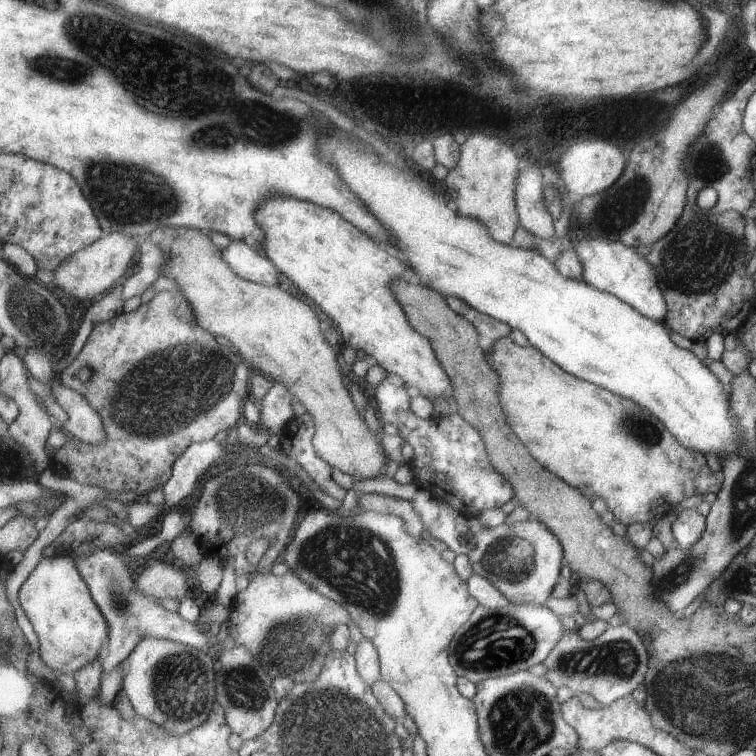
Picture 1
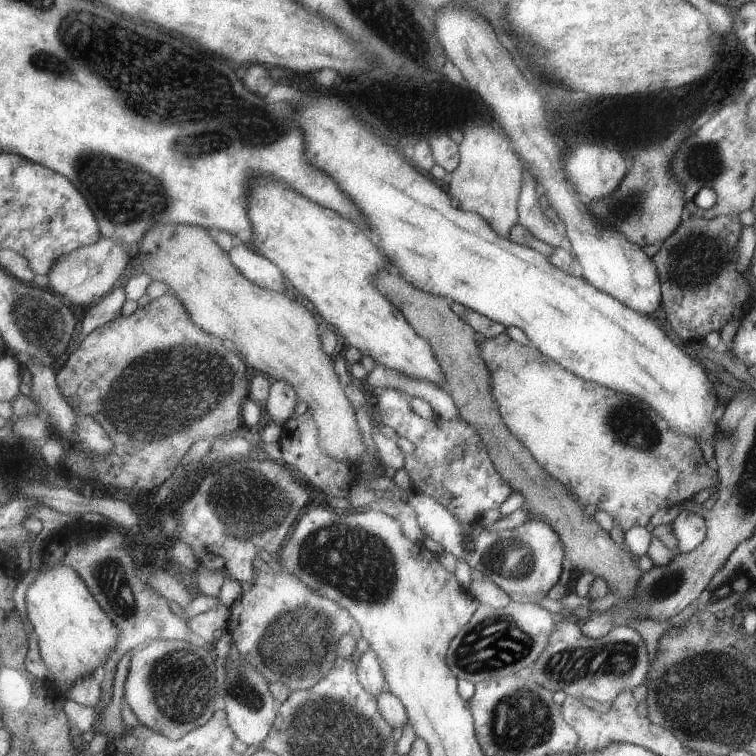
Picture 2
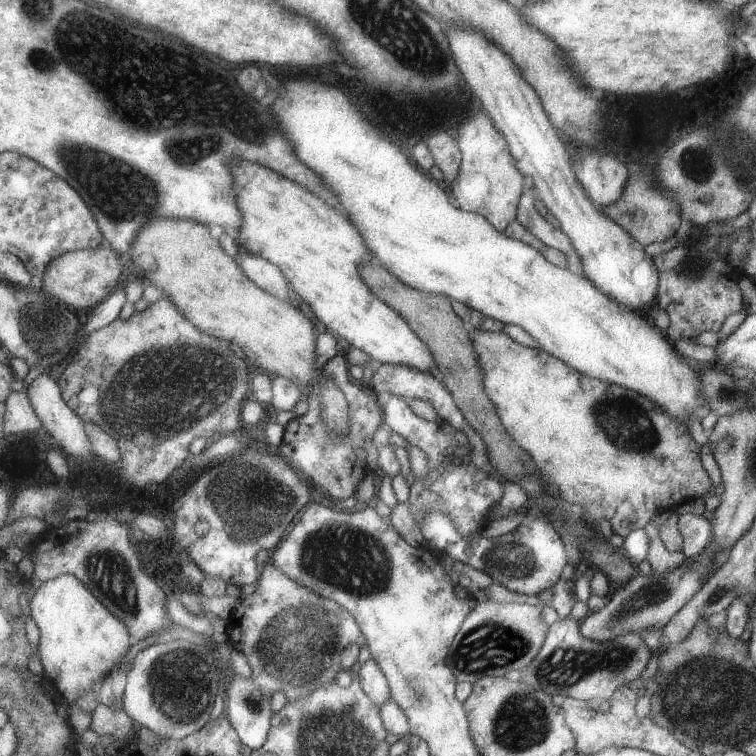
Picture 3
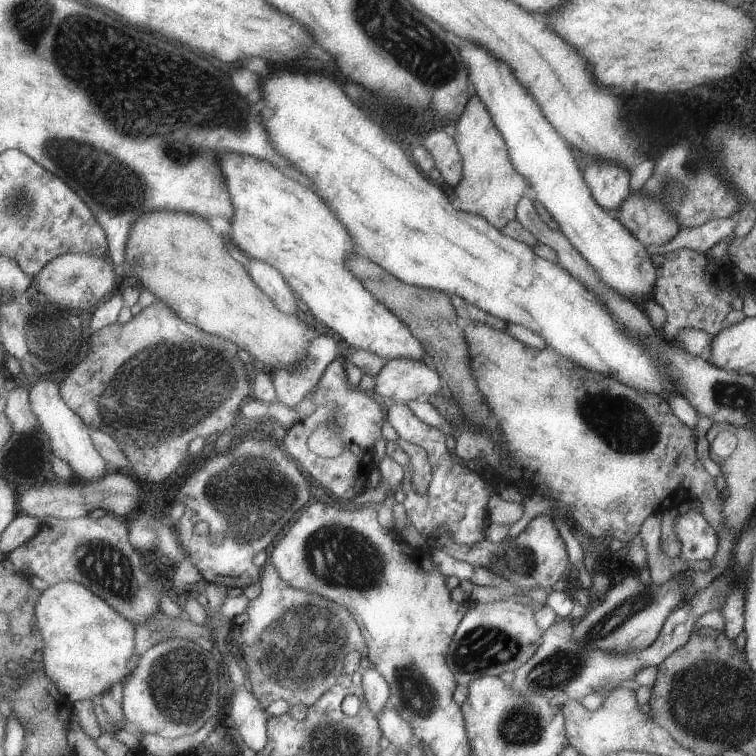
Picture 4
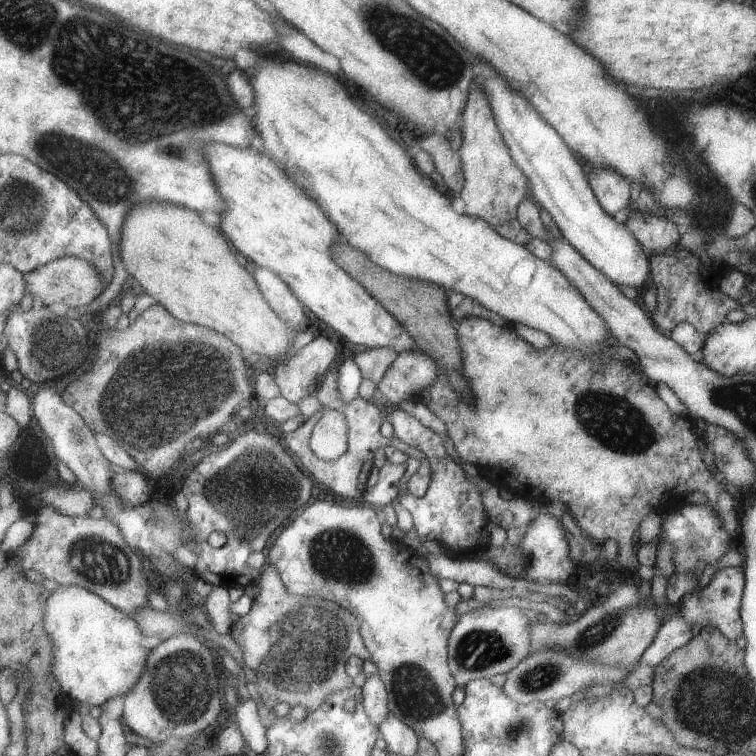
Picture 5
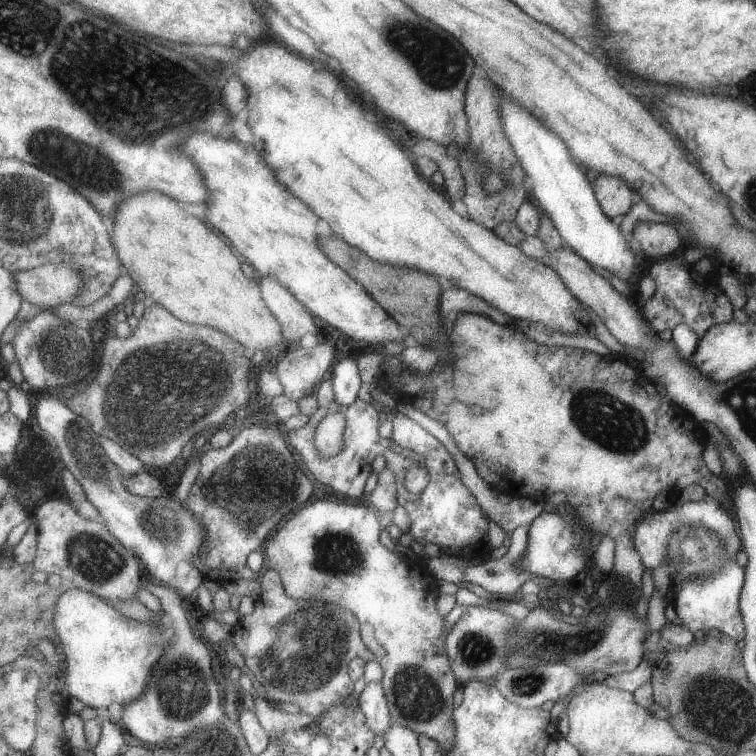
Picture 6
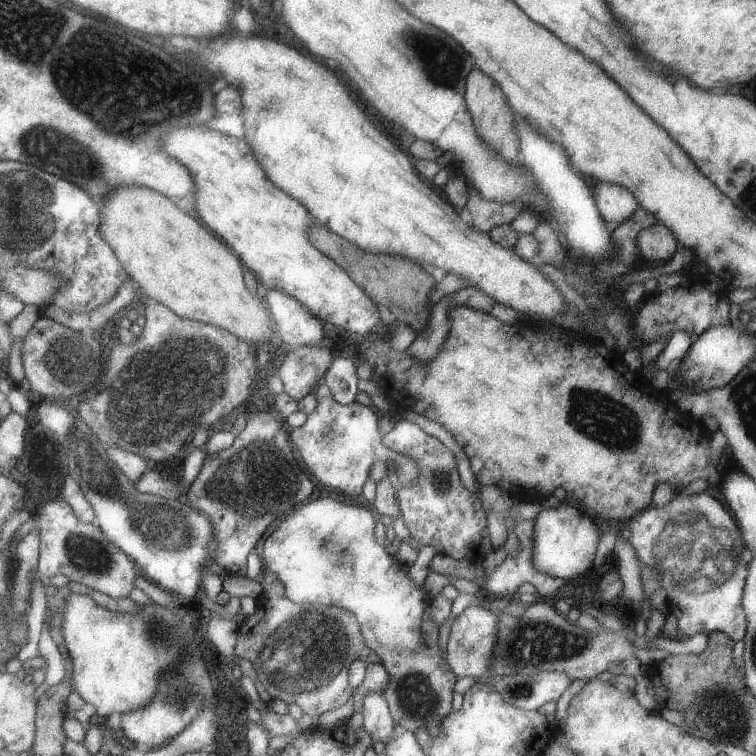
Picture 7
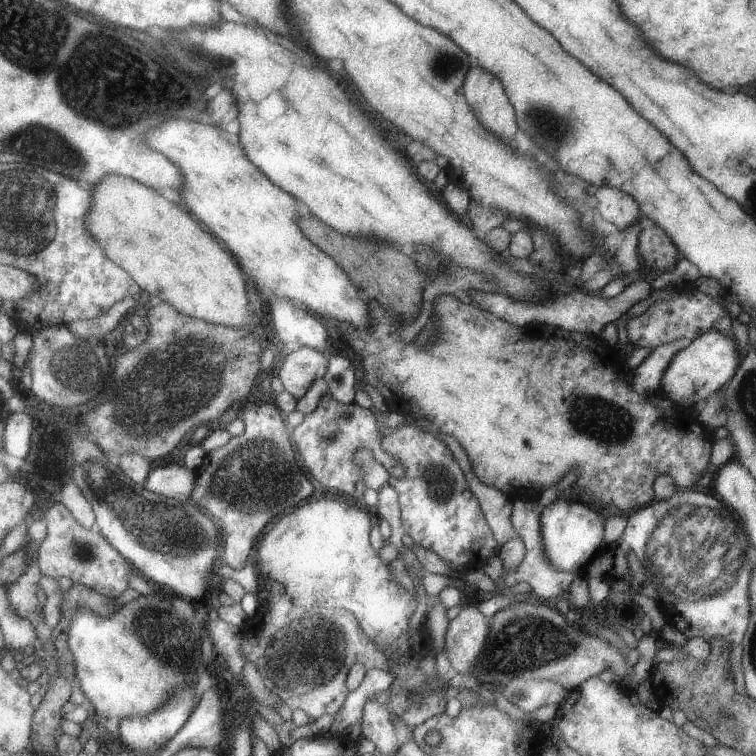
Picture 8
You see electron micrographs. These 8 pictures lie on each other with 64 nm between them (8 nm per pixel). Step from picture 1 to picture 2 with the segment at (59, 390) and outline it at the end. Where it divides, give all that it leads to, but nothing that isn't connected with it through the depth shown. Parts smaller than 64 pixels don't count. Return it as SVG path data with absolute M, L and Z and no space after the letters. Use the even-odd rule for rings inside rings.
M74 410L77 415L77 436L81 439L83 449L87 453L113 454L115 443L105 428L89 414L81 414L81 410Z

